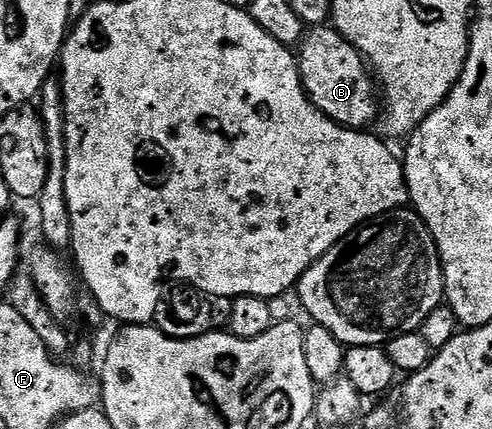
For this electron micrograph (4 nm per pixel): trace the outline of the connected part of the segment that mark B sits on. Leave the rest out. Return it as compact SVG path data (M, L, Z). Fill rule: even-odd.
M333 26L310 27L305 32L304 38L297 52L298 72L302 78L302 87L306 95L332 121L336 121L342 127L355 129L369 128L369 123L379 118L380 115L380 91L376 86L375 76L368 66L364 56L341 35Z

